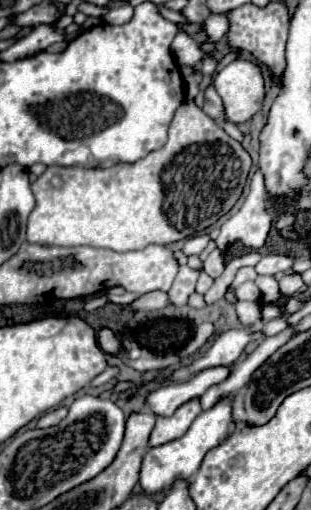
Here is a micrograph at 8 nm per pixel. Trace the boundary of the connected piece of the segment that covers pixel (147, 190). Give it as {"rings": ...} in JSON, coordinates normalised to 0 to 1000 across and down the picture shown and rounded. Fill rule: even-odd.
{"rings":[[[595,196],[543,247],[537,282],[428,322],[376,322],[338,333],[158,325],[100,361],[119,400],[93,424],[87,475],[151,482],[273,478],[370,494],[453,490],[479,478],[550,478],[672,447],[711,424],[723,424],[768,392],[801,329],[807,306],[775,278],[749,275],[698,239],[633,212],[621,196]]]}

